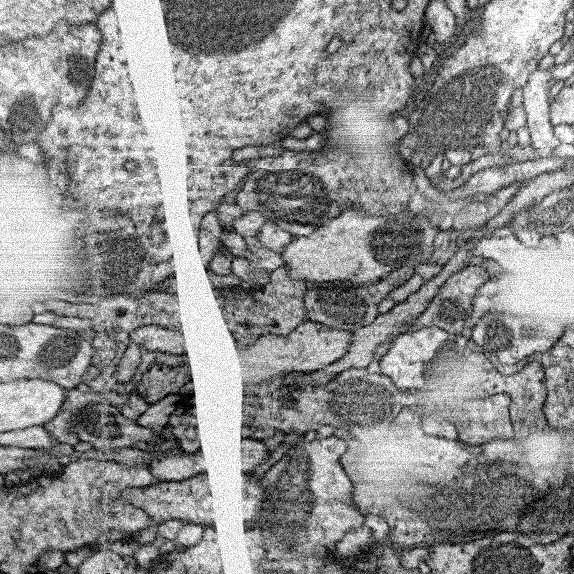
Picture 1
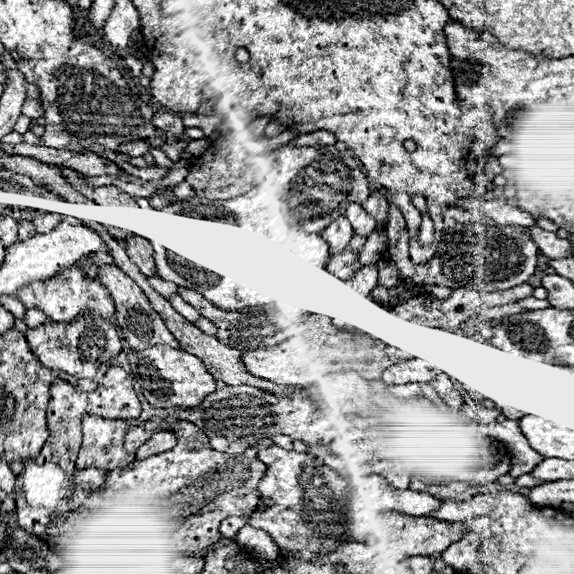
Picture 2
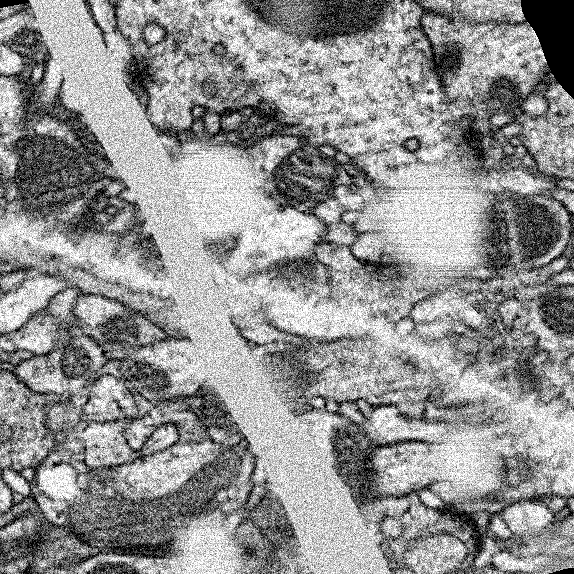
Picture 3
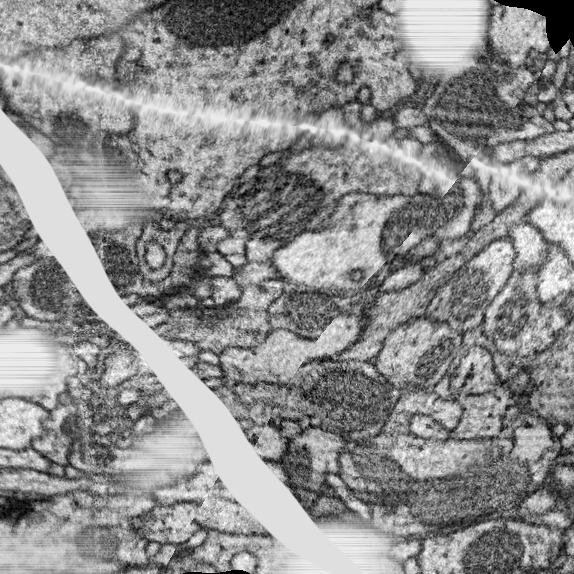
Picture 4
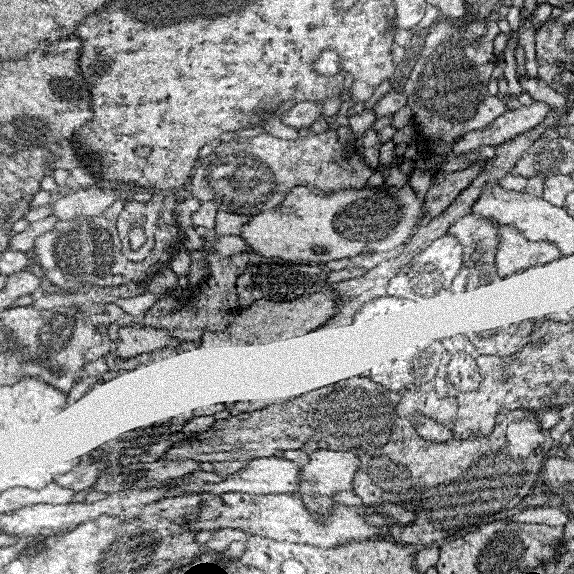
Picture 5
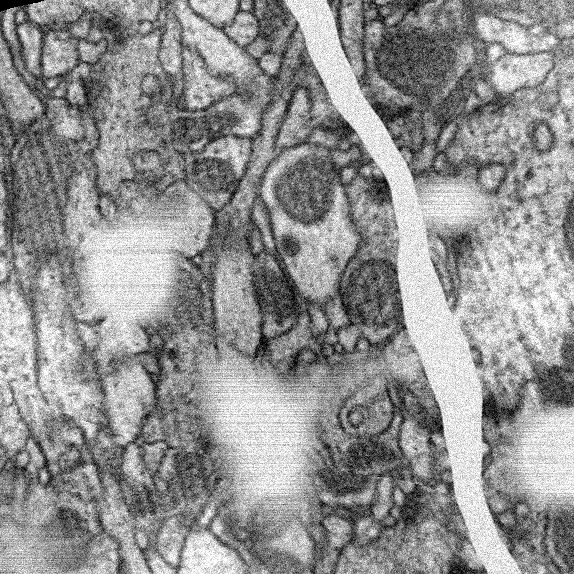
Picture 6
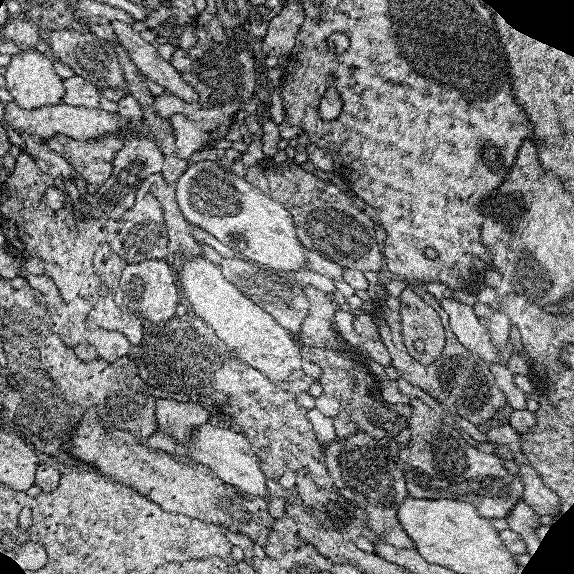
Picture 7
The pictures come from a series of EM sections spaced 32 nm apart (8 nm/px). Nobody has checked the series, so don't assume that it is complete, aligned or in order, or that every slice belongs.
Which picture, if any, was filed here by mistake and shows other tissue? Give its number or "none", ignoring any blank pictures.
none

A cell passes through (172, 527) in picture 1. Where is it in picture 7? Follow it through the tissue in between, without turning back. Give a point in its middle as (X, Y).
(244, 542)

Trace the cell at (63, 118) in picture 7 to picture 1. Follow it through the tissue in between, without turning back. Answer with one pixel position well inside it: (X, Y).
(502, 246)

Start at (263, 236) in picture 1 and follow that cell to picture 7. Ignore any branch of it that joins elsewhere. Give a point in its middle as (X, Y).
(327, 268)

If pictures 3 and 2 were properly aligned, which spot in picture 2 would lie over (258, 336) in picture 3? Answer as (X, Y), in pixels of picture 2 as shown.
(226, 377)

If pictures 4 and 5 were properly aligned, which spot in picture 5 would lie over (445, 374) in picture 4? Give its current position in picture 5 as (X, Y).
(437, 375)

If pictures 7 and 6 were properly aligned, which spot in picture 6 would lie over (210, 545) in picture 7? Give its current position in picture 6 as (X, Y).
(7, 434)

